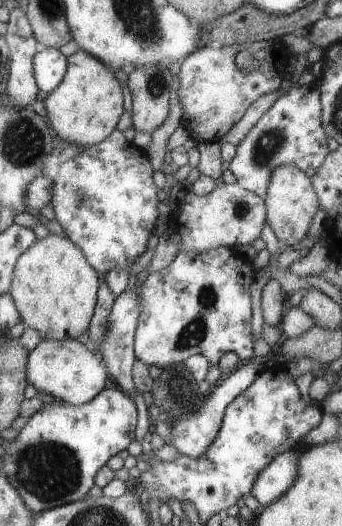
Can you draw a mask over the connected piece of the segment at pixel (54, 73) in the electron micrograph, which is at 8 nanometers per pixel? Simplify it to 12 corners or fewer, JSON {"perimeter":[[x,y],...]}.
{"perimeter":[[54,47],[32,57],[36,86],[48,94],[65,73],[67,58]]}

